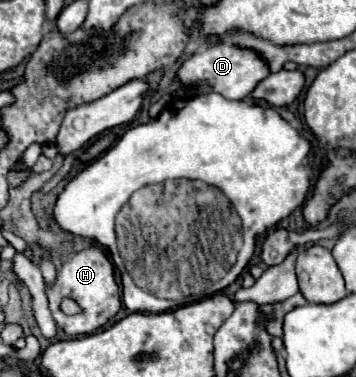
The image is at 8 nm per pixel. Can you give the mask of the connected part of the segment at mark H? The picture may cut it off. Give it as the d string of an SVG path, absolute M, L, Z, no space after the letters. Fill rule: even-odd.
M90 246L84 248L72 256L68 256L62 266L56 270L56 282L46 286L46 296L48 296L48 304L50 304L50 312L52 318L56 322L56 326L60 326L68 336L80 336L80 334L92 334L98 328L102 328L110 318L114 318L118 314L118 310L122 308L120 302L120 288L114 280L114 266L110 264L108 256L104 254L104 250L100 246ZM62 298L74 298L80 306L82 306L82 314L76 316L66 316L60 310L60 302Z

